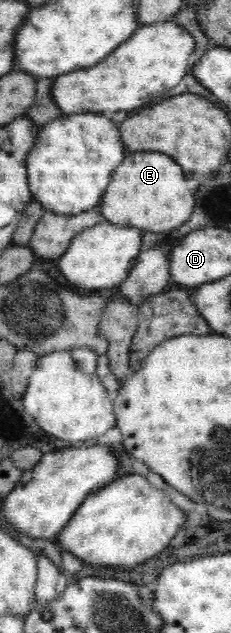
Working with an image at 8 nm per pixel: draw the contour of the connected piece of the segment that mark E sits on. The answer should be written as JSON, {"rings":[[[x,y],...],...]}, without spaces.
{"rings":[[[129,152],[119,168],[113,171],[111,184],[97,204],[105,220],[119,226],[129,226],[151,232],[169,232],[189,220],[195,200],[187,190],[181,166],[161,152]]]}

